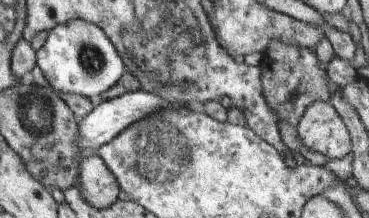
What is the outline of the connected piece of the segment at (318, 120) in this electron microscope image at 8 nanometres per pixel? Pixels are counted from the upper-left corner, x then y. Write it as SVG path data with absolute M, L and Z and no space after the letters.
M331 102L310 104L298 124L300 144L331 159L344 159L353 150L351 133Z

